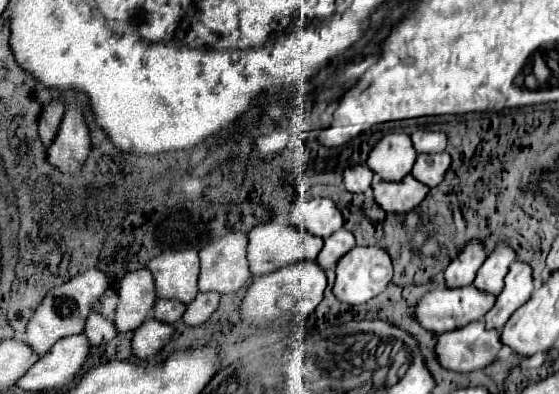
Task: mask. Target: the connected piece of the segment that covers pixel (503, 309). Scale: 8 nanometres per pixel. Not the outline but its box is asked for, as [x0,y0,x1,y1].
[485,261,533,331]

